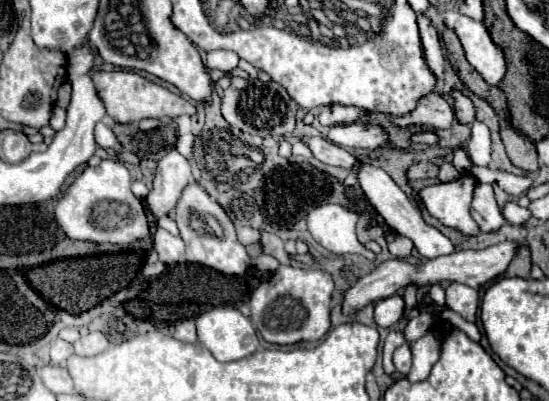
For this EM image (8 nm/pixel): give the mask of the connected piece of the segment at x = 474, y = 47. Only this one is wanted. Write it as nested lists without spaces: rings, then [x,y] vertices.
[[[460,16],[454,26],[460,44],[466,52],[466,60],[472,64],[472,68],[488,82],[488,84],[500,84],[504,72],[506,72],[506,62],[504,62],[504,52],[498,48],[486,26],[482,22],[476,22],[468,16]]]

